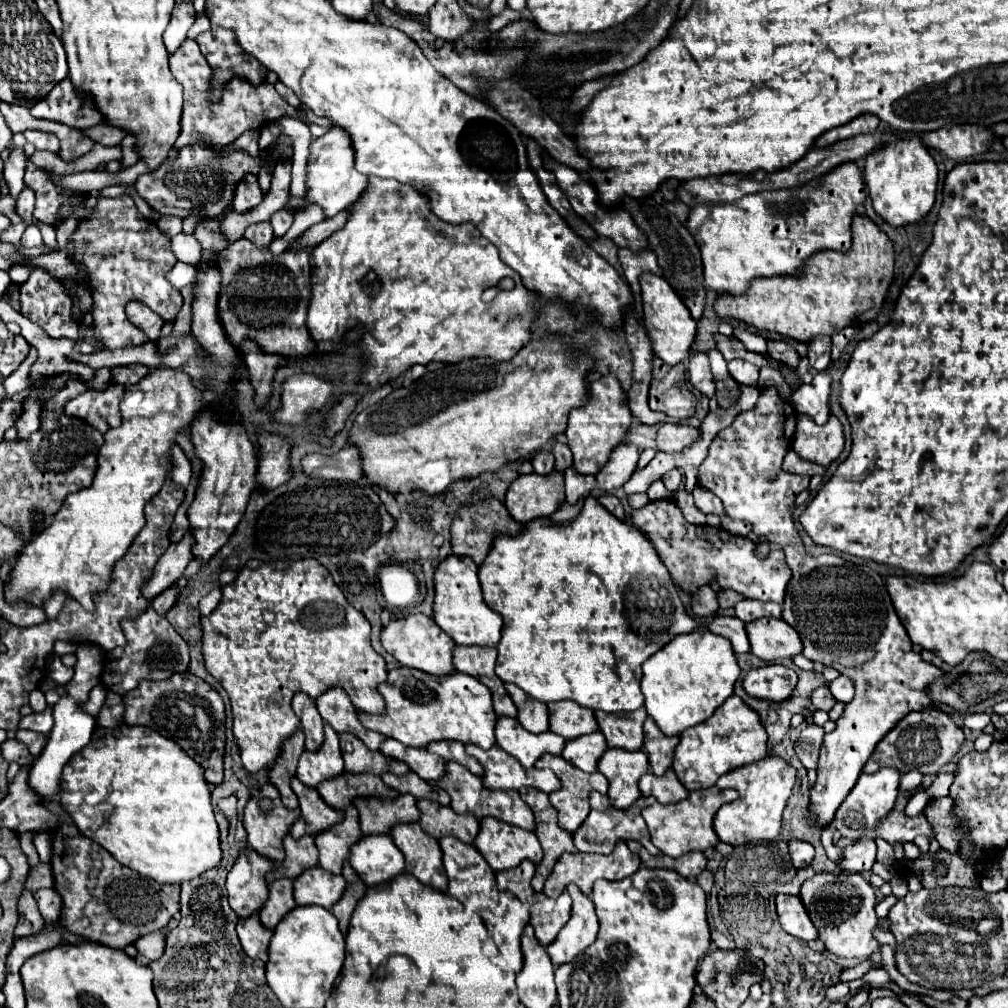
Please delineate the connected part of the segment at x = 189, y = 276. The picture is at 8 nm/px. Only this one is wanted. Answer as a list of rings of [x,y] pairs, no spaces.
[[[176,262],[174,268],[168,272],[168,282],[174,288],[182,288],[186,284],[192,284],[196,280],[196,268],[184,262]]]

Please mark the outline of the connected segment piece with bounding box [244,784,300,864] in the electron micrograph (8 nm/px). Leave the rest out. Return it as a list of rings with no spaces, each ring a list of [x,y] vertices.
[[[272,784],[262,786],[260,794],[250,798],[250,802],[246,804],[244,810],[244,828],[248,832],[248,846],[252,850],[256,850],[260,856],[266,856],[270,860],[274,860],[276,864],[284,862],[284,846],[282,846],[282,838],[290,832],[290,826],[300,818],[300,810],[288,810],[282,800],[278,790]]]

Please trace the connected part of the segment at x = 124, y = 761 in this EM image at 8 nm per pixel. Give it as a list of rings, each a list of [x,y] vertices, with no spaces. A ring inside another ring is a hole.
[[[96,726],[92,740],[64,766],[60,802],[74,818],[80,834],[104,846],[120,864],[162,884],[182,884],[222,860],[220,832],[210,804],[210,786],[204,770],[176,742],[144,726]]]

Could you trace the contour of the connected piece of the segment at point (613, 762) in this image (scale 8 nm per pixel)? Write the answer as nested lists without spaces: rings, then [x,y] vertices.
[[[608,748],[598,762],[598,772],[602,772],[610,782],[608,798],[612,806],[624,810],[642,796],[638,780],[648,772],[648,754],[642,750],[628,752]]]

